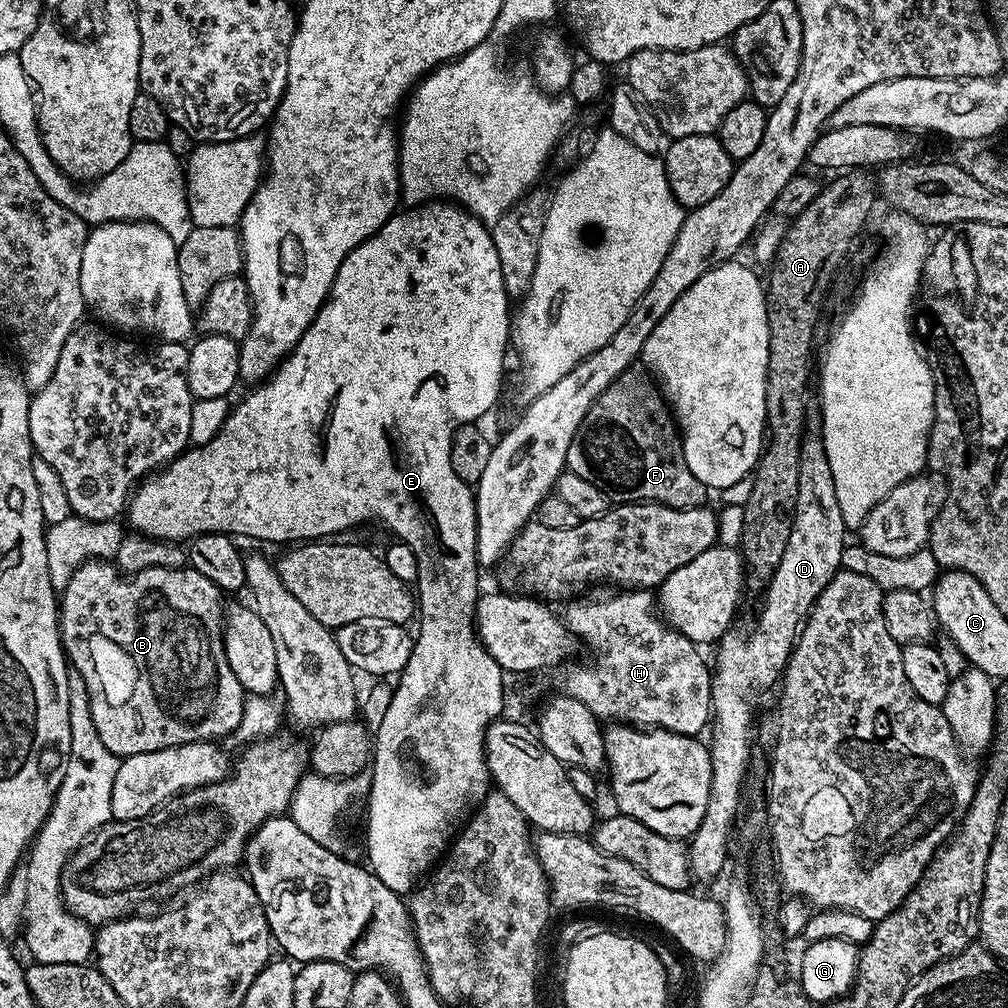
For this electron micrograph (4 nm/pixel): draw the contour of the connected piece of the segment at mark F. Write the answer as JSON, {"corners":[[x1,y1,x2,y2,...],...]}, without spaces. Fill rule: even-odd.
{"corners":[[633,366,615,380,590,406,582,426,570,442,567,471,594,482,616,504,665,504,671,508,702,508,709,503,710,489,686,466,684,442,678,425,653,377,643,367]]}

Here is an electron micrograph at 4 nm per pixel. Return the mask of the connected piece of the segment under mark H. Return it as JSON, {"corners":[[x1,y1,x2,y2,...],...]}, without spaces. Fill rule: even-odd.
{"corners":[[624,590,619,594,620,596,600,596,597,600,584,600,585,598,576,598,567,605,568,608,562,612,562,619,567,624,568,629,572,631,572,635,584,640,588,643,588,648,592,651,592,656,596,659,596,664,576,664,573,663,568,673,564,676,564,688,562,688,563,695,572,696,578,702,582,702,582,706,586,706,594,715,596,719,601,722,619,722,629,726,643,726,650,728,664,728,668,732,677,732,683,736,701,735,700,731,707,729,710,724,710,717,712,715,712,672,710,671,710,664,704,661,704,656,701,649,690,638,686,638,682,633,677,632,675,628,668,627,667,623,658,615,658,604,654,599,653,593,648,590]]}

